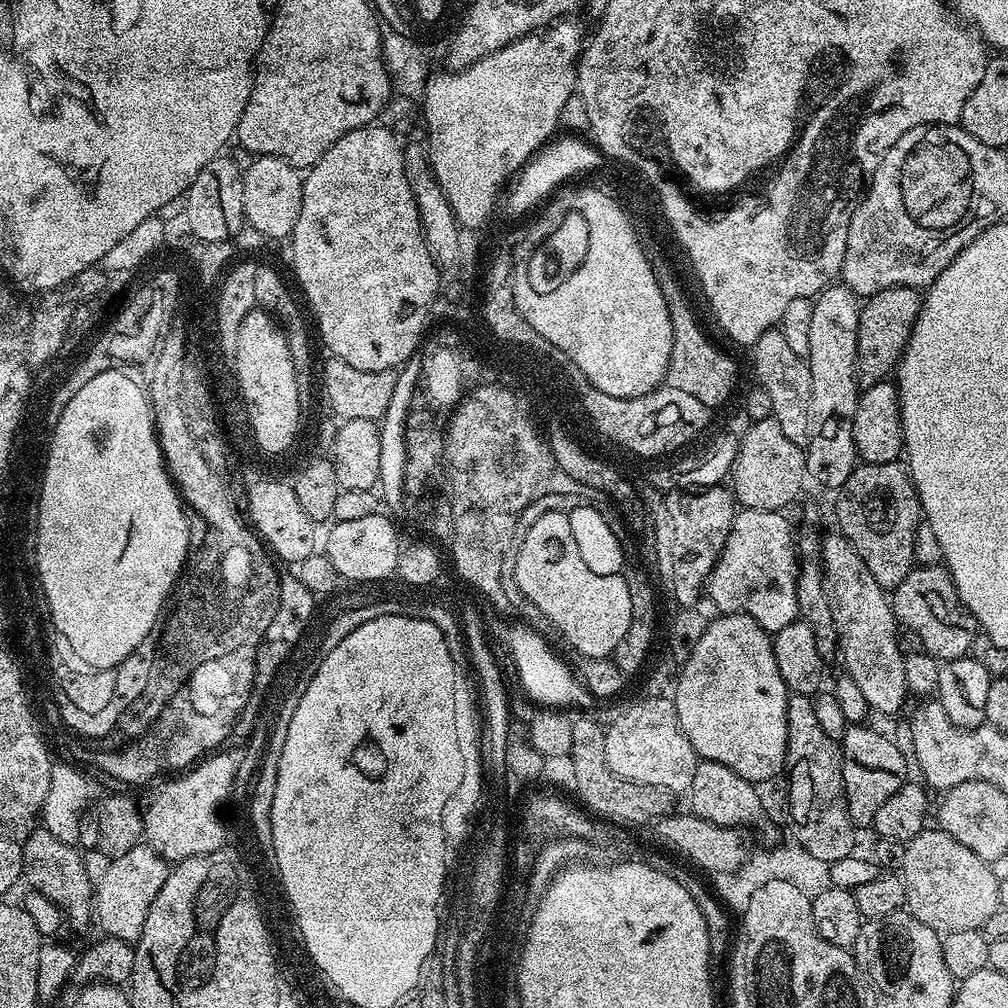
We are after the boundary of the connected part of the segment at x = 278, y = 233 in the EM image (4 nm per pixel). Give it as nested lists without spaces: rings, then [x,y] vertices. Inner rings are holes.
[[[263,156],[263,157],[257,157],[256,159],[253,159],[252,164],[249,166],[249,168],[246,168],[243,178],[243,210],[244,210],[244,216],[245,221],[249,224],[249,227],[252,228],[252,230],[255,233],[259,233],[262,235],[266,235],[271,240],[277,240],[277,238],[284,238],[287,239],[294,228],[294,226],[297,224],[297,218],[298,214],[301,212],[301,200],[302,200],[302,188],[303,188],[303,179],[301,176],[301,173],[292,167],[291,164],[286,163],[284,160],[281,160],[279,157],[275,156]]]

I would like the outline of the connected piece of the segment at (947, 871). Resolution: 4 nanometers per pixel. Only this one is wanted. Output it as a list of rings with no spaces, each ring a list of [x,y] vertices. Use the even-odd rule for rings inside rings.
[[[925,830],[919,832],[915,838],[904,844],[904,862],[902,865],[902,879],[904,881],[904,889],[906,890],[906,908],[912,913],[914,918],[918,918],[918,922],[922,922],[926,926],[930,926],[934,931],[941,934],[953,932],[954,930],[980,930],[983,929],[986,918],[990,918],[990,914],[994,914],[994,910],[1000,907],[1000,899],[998,898],[998,886],[1000,885],[997,873],[992,873],[993,865],[989,861],[978,858],[978,854],[974,854],[974,850],[966,850],[966,846],[962,846],[954,838],[950,838],[950,834],[939,830]]]

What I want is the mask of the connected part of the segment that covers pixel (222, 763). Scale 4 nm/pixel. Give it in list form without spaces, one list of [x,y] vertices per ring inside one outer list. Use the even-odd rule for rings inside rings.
[[[212,754],[177,775],[176,779],[180,784],[172,778],[172,788],[168,788],[164,796],[151,797],[152,805],[143,813],[143,839],[160,856],[190,857],[192,852],[201,856],[204,849],[215,848],[220,842],[220,823],[216,820],[215,806],[220,804],[228,791],[228,783],[232,779],[232,763],[227,757]]]

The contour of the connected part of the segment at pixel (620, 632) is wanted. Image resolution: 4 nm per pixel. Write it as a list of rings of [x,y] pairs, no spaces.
[[[567,512],[548,513],[530,526],[518,552],[516,566],[516,580],[522,594],[534,606],[538,606],[542,614],[554,622],[563,639],[568,639],[573,644],[575,651],[582,655],[608,658],[611,657],[618,642],[626,635],[630,627],[631,604],[630,590],[623,575],[603,576],[594,574],[582,562],[578,552],[578,545],[574,542],[573,531],[570,528],[570,518]]]

